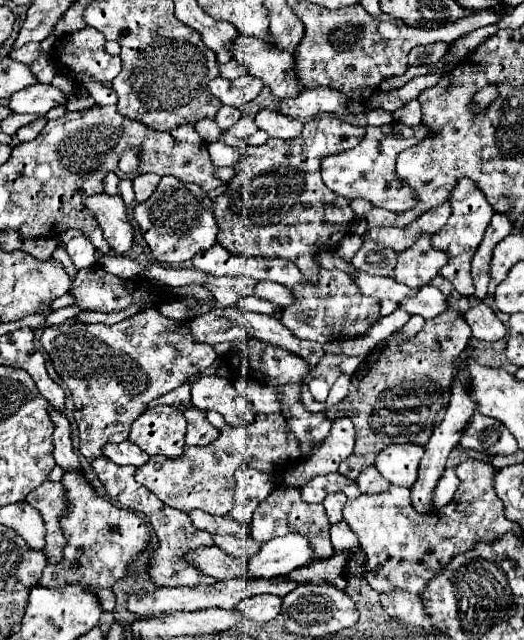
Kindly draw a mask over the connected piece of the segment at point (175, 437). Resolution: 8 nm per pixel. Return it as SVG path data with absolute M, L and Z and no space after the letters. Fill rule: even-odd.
M156 405L148 407L130 429L130 441L148 455L166 455L176 459L184 453L186 419L178 407Z

